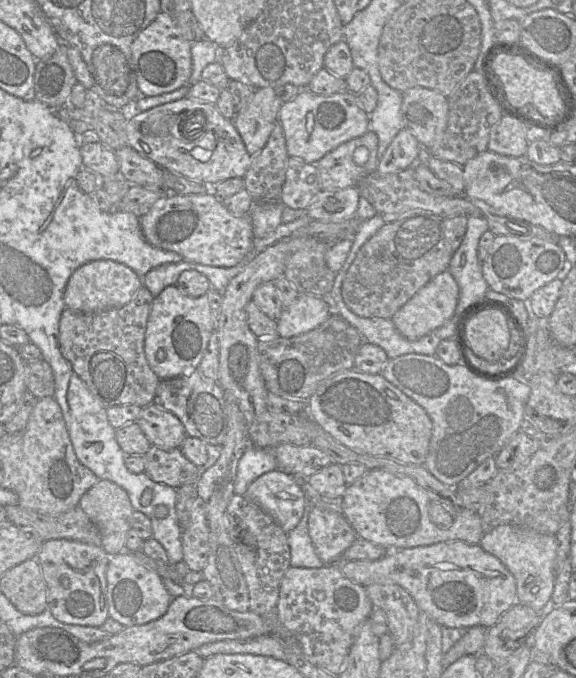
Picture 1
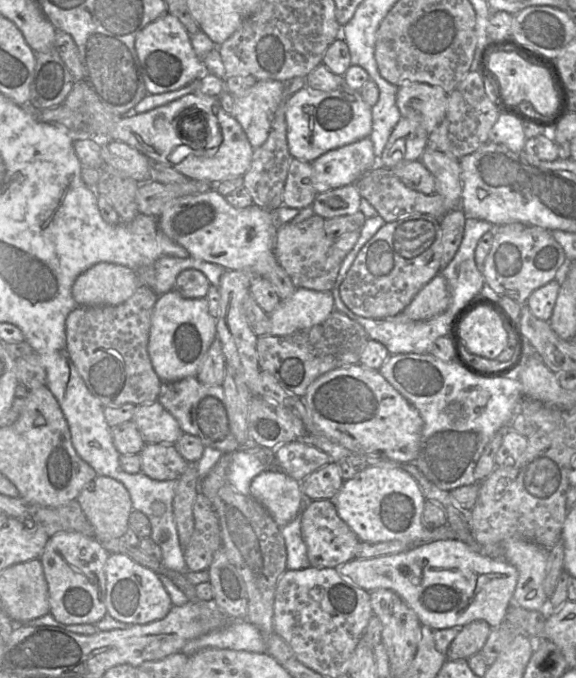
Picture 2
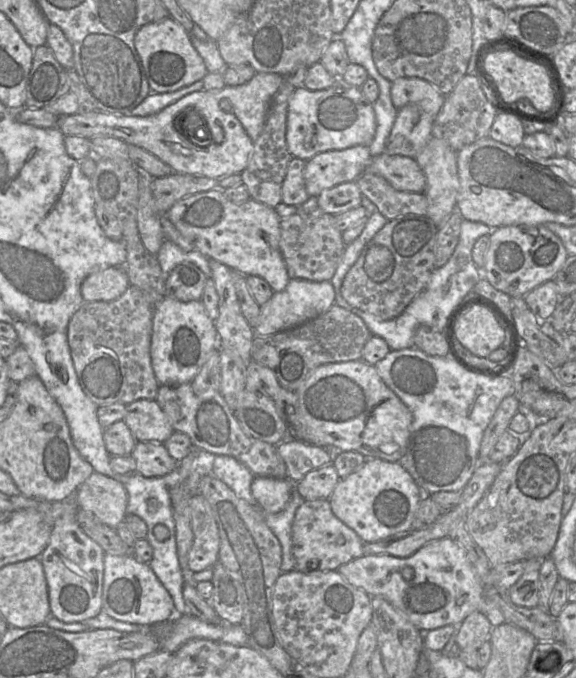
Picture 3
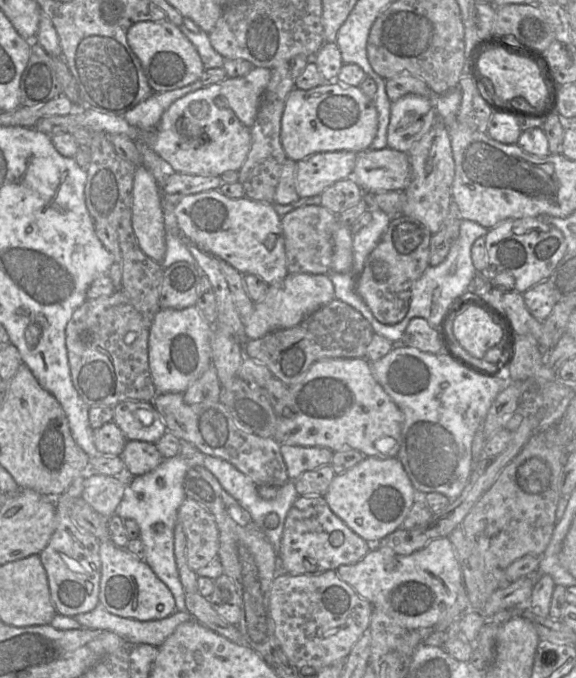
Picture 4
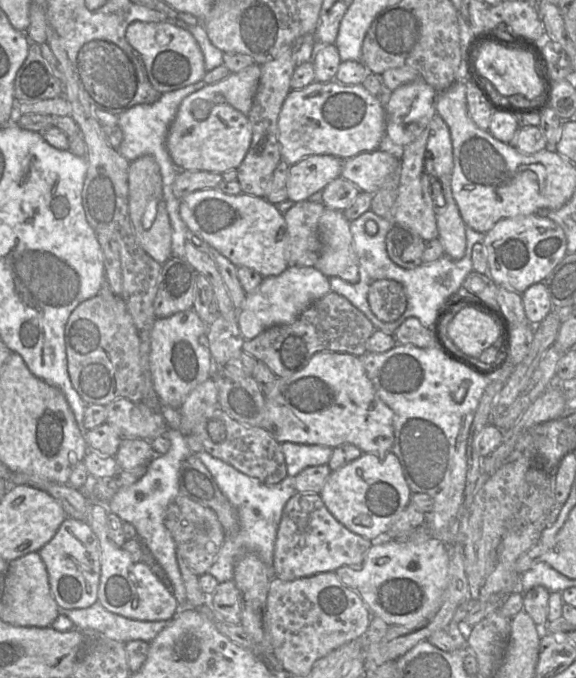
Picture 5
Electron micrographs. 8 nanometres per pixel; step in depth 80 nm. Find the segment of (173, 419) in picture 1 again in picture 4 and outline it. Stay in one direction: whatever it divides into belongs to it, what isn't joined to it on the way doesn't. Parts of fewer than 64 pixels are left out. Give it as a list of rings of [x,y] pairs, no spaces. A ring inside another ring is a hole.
[[[126,400],[113,407],[113,420],[127,440],[156,443],[168,430],[153,402]]]

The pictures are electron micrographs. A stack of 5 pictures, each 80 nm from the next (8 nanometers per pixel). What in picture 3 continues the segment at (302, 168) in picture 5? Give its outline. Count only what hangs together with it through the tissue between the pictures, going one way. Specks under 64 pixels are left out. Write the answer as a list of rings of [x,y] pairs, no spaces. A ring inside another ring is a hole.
[[[367,145],[316,154],[306,161],[303,170],[306,192],[317,197],[338,184],[356,181],[368,169],[372,158]]]

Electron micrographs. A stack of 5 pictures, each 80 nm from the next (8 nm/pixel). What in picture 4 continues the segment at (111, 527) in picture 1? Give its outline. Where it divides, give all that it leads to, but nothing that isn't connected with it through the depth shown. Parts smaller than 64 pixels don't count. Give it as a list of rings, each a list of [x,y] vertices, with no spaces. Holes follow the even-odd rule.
[[[96,472],[85,475],[81,498],[105,518],[115,514],[124,490],[133,475],[124,472],[118,476],[107,476]]]

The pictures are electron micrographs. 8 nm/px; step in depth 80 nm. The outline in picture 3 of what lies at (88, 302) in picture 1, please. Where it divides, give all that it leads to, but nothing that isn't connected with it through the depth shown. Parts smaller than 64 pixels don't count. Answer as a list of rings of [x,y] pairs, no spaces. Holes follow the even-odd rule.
[[[108,267],[90,274],[81,285],[84,302],[113,301],[130,286],[123,267]]]

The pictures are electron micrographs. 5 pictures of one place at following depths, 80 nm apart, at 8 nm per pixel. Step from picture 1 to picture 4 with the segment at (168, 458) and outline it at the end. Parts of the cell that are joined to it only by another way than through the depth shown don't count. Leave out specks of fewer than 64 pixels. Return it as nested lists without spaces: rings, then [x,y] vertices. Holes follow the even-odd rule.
[[[127,440],[120,457],[126,472],[133,476],[154,470],[164,459],[154,443],[138,440]]]

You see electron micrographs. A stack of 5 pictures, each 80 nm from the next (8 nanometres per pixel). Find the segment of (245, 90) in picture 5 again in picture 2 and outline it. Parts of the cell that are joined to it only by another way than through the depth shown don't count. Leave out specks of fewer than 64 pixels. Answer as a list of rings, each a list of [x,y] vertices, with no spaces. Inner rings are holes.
[[[260,80],[242,97],[234,97],[232,116],[241,125],[253,149],[267,140],[274,114],[286,99],[283,83],[277,80]]]

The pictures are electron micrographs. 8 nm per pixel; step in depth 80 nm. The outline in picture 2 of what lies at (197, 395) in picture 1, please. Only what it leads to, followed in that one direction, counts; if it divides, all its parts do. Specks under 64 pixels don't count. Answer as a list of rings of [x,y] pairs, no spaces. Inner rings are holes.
[[[194,376],[173,382],[161,382],[156,401],[176,419],[182,432],[198,437],[204,446],[222,453],[233,453],[240,448],[230,428],[221,386],[204,385]]]

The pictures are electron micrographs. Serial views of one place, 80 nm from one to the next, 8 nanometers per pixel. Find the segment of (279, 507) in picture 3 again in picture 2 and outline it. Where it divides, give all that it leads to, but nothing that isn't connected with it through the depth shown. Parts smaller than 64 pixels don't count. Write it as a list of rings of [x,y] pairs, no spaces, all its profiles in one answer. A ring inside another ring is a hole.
[[[279,468],[267,469],[254,477],[249,496],[260,503],[282,528],[298,513],[302,500],[301,482]]]

